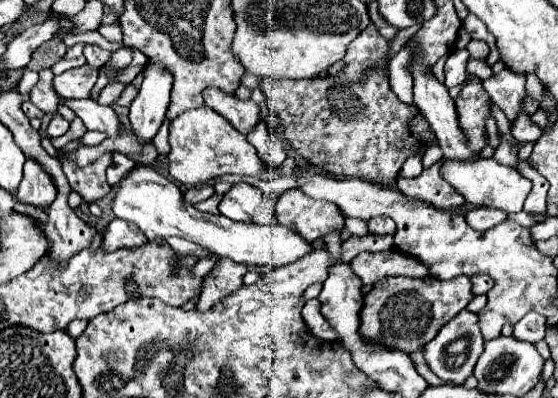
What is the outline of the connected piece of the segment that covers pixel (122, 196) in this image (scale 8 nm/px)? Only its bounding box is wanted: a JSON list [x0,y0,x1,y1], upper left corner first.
[111,163,313,267]

